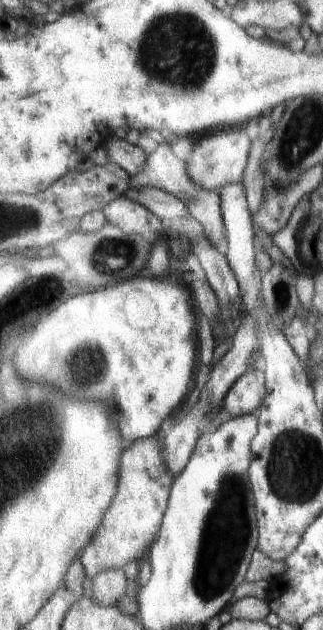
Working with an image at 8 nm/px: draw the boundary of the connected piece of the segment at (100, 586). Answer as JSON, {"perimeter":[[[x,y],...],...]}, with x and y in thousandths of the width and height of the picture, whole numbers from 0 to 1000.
{"perimeter":[[[328,903],[288,919],[285,949],[310,960],[362,962],[390,944],[393,919],[381,905]]]}

